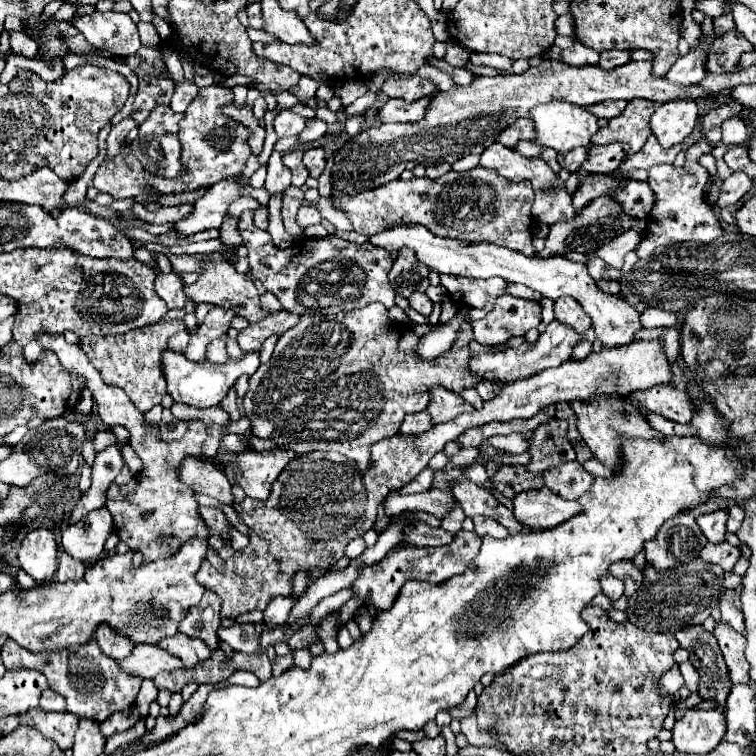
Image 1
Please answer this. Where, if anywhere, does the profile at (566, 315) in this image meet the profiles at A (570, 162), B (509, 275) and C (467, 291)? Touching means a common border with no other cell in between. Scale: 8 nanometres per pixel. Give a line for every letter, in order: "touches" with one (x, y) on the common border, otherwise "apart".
A: apart
B: touches (580, 304)
C: apart

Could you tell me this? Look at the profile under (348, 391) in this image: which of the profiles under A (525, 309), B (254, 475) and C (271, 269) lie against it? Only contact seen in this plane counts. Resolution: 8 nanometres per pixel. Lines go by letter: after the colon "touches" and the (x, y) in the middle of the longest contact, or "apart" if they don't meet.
A: touches (472, 330)
B: touches (289, 449)
C: touches (347, 310)

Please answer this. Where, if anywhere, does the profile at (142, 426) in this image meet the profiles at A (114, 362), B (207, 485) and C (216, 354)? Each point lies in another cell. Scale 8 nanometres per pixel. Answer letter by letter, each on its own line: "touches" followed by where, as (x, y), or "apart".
A: touches (106, 383)
B: touches (181, 469)
C: apart

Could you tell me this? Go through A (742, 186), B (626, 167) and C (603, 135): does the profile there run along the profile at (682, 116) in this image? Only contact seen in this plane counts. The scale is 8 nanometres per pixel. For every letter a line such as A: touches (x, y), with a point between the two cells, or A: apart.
A: apart
B: touches (662, 146)
C: touches (650, 119)

